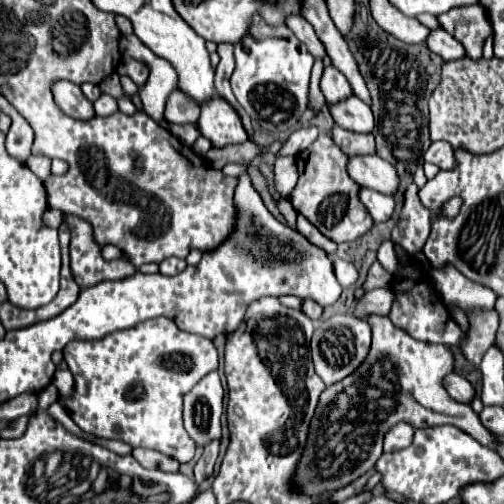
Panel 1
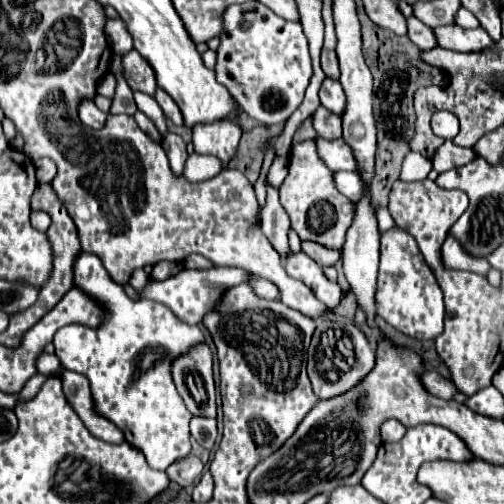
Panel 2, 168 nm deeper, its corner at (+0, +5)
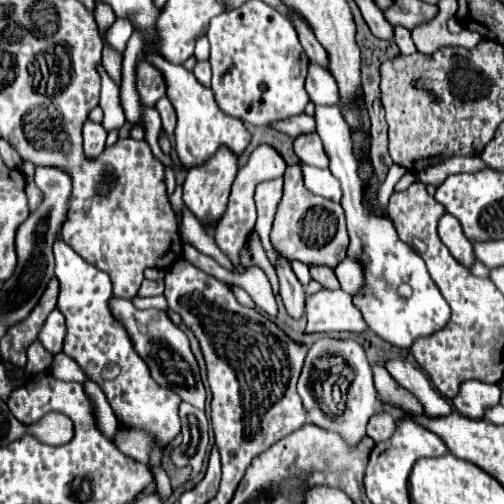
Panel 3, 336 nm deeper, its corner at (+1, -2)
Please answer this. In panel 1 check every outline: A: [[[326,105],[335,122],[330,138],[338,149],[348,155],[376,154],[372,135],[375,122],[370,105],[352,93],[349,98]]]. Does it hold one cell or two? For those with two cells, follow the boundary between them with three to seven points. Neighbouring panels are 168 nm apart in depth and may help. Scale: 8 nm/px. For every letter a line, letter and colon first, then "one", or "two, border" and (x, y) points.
A: two, border (335, 125), (340, 125), (357, 132), (371, 133)

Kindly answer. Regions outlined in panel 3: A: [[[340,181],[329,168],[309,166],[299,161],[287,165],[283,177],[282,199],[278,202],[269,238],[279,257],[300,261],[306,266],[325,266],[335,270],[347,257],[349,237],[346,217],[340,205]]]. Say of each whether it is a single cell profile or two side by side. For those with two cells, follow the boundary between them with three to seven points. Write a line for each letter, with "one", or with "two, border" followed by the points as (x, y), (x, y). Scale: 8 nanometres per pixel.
A: two, border (299, 163), (303, 185), (313, 193), (338, 203)

